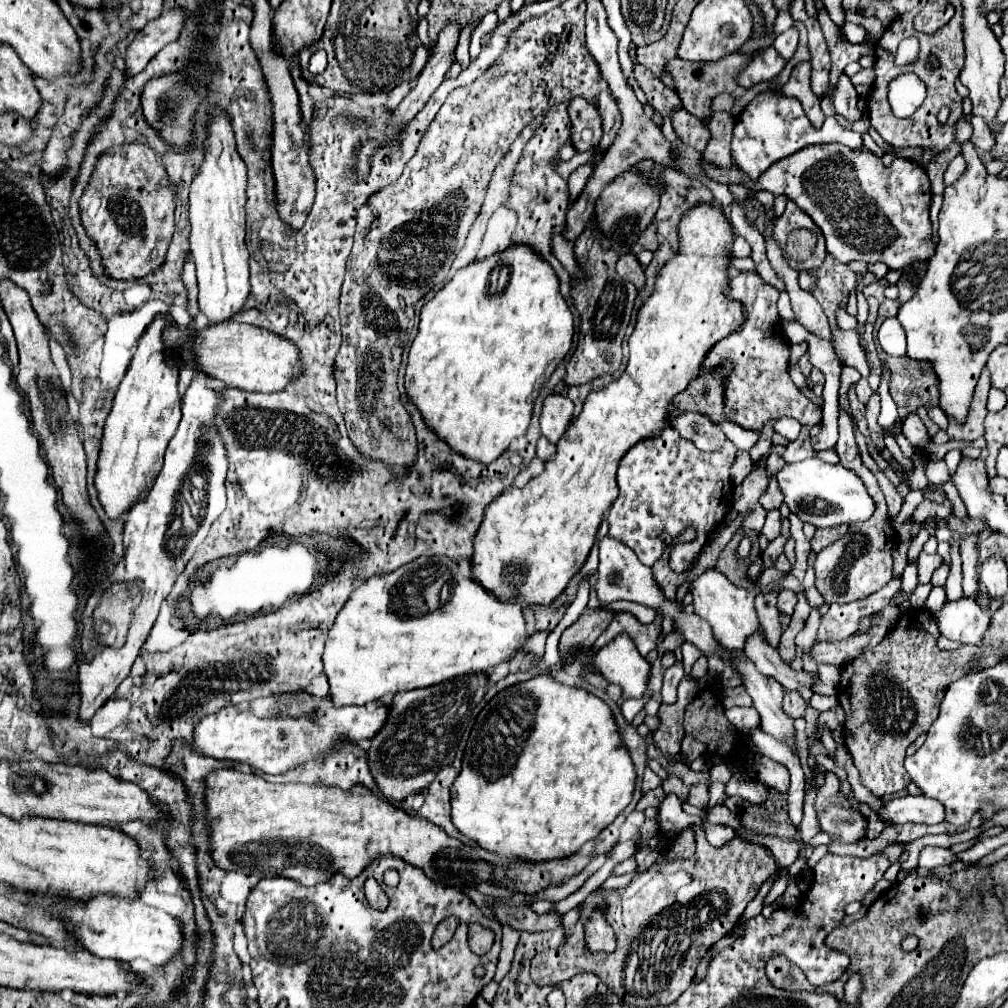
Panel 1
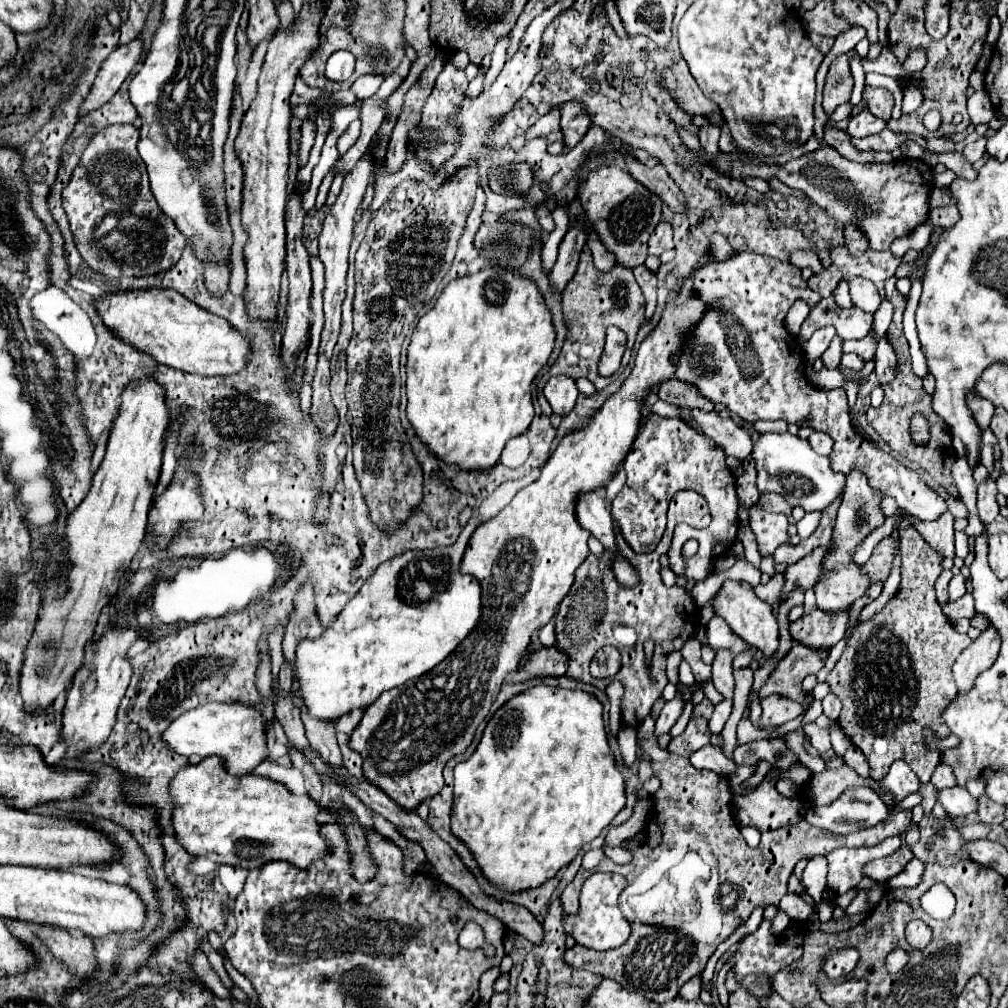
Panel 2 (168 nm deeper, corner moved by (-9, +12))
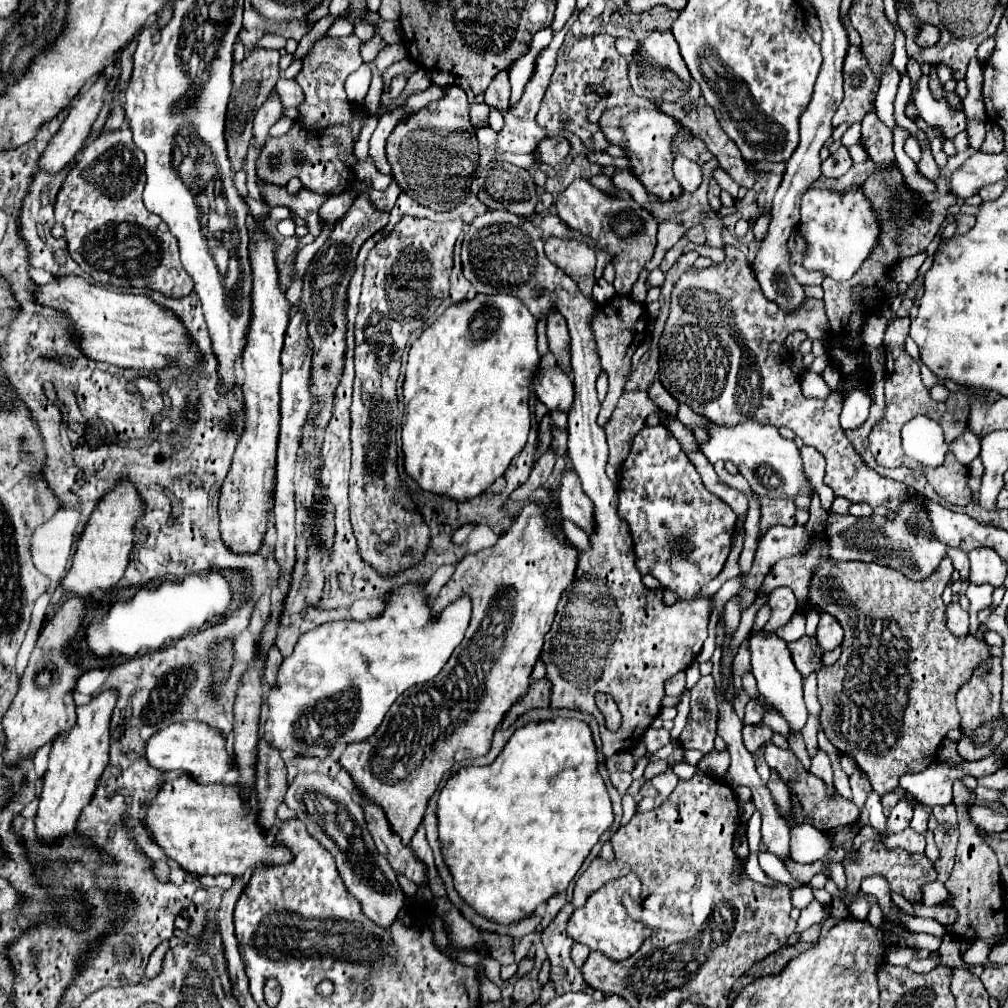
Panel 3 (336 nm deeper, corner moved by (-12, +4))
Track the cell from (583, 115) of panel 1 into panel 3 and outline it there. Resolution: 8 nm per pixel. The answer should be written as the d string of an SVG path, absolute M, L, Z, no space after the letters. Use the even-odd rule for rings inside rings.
M545 138L539 144L539 160L549 166L561 164L571 150L571 142L565 138Z

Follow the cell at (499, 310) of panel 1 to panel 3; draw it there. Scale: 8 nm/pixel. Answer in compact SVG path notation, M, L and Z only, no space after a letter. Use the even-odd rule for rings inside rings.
M477 294L473 300L463 300L451 304L423 334L417 338L417 342L409 350L407 360L407 374L403 384L403 400L405 400L405 422L403 422L403 460L405 460L405 472L419 482L423 490L435 492L435 494L447 494L455 500L469 500L477 494L485 492L497 478L501 478L511 464L511 460L523 450L527 444L527 436L531 430L531 414L529 414L529 394L531 394L531 382L535 378L535 370L539 368L541 354L537 352L537 340L535 340L535 316L523 306L523 302L515 296L499 296L499 294Z

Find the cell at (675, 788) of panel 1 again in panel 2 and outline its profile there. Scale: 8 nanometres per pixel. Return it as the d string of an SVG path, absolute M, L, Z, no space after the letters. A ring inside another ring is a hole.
M670 754L664 762L650 762L654 776L660 778L660 788L652 794L652 816L644 828L644 838L630 848L632 860L624 866L614 864L610 858L604 858L594 870L580 868L574 880L564 888L560 900L566 912L574 914L578 910L578 894L584 880L592 872L618 872L628 880L628 888L624 888L620 896L620 908L624 918L632 926L630 938L616 950L590 950L586 946L574 946L566 950L564 960L574 966L604 978L612 978L628 992L640 992L652 1002L664 1004L678 996L678 990L684 982L694 976L700 976L706 968L706 962L716 952L718 944L730 938L730 934L740 926L742 918L746 920L754 908L778 906L782 896L788 894L788 878L794 866L800 860L810 860L814 856L826 856L834 848L860 848L860 846L876 846L888 836L904 834L910 828L910 810L898 810L888 814L888 820L872 828L864 828L852 834L832 834L828 830L816 828L802 820L796 826L780 826L776 830L764 832L758 848L748 848L744 842L734 816L732 816L732 790L726 776L720 776L712 770L698 770L690 764L688 758Z

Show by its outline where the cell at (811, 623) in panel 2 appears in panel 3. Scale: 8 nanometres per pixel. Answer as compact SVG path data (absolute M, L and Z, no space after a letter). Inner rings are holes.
M803 636L795 642L789 642L787 648L791 650L793 662L797 666L797 670L807 678L811 672L821 668L821 658L823 658L823 650L817 644L815 636Z

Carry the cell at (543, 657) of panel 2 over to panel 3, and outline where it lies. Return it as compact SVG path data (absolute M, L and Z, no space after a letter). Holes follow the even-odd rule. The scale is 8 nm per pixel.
M547 678L533 680L531 688L527 690L527 694L521 700L517 700L511 706L511 710L505 714L501 726L503 728L511 726L523 712L529 712L533 708L545 708L545 706L549 706L549 698L551 698L551 682Z

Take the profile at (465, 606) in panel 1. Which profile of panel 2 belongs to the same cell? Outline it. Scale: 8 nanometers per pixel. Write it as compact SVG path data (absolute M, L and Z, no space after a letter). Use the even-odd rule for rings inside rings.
M474 510L456 544L448 548L404 552L380 564L330 628L326 628L314 640L300 640L294 660L294 678L298 680L298 696L302 698L310 716L324 722L336 722L352 710L368 708L382 692L432 670L462 642L462 638L476 628L480 616L480 584L474 576L462 576L458 566L464 554L464 542L470 540L478 524L478 510ZM416 580L426 580L434 592L428 598L420 598L414 588Z

